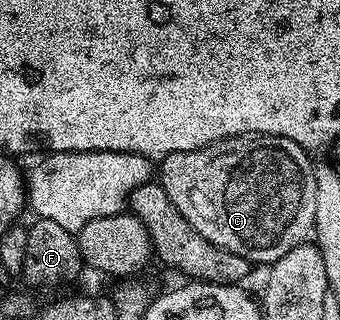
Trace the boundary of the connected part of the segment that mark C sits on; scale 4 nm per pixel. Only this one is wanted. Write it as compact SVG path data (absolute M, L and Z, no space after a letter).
M236 135L234 139L220 138L216 143L208 143L206 147L199 149L172 151L166 159L160 160L159 182L161 188L167 193L167 197L171 197L171 205L175 205L175 209L179 209L179 213L183 213L183 217L187 217L187 221L191 221L195 230L203 233L203 237L207 237L207 241L219 245L219 249L239 253L239 257L249 260L250 264L272 265L279 257L283 257L283 253L291 253L291 249L295 249L299 244L306 242L313 230L315 201L319 194L319 188L317 185L318 172L313 171L313 163L309 159L312 159L310 152L285 135Z

